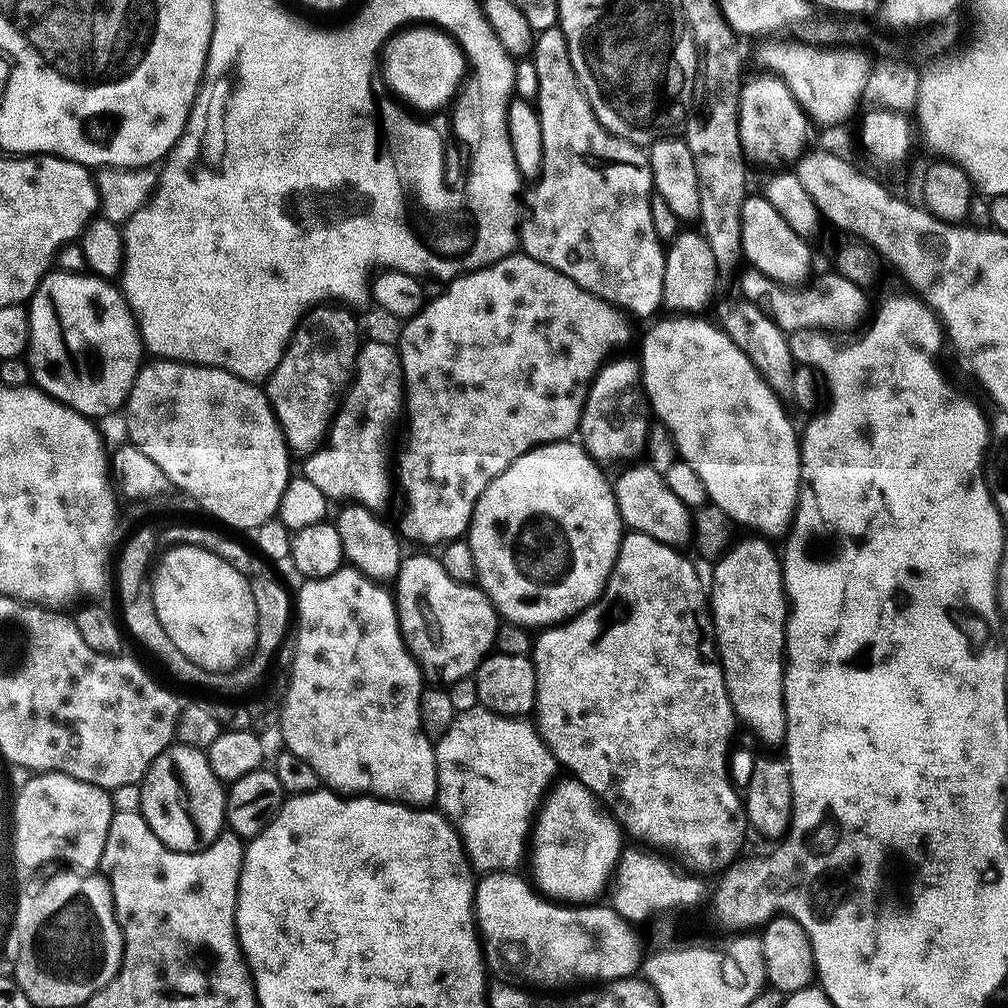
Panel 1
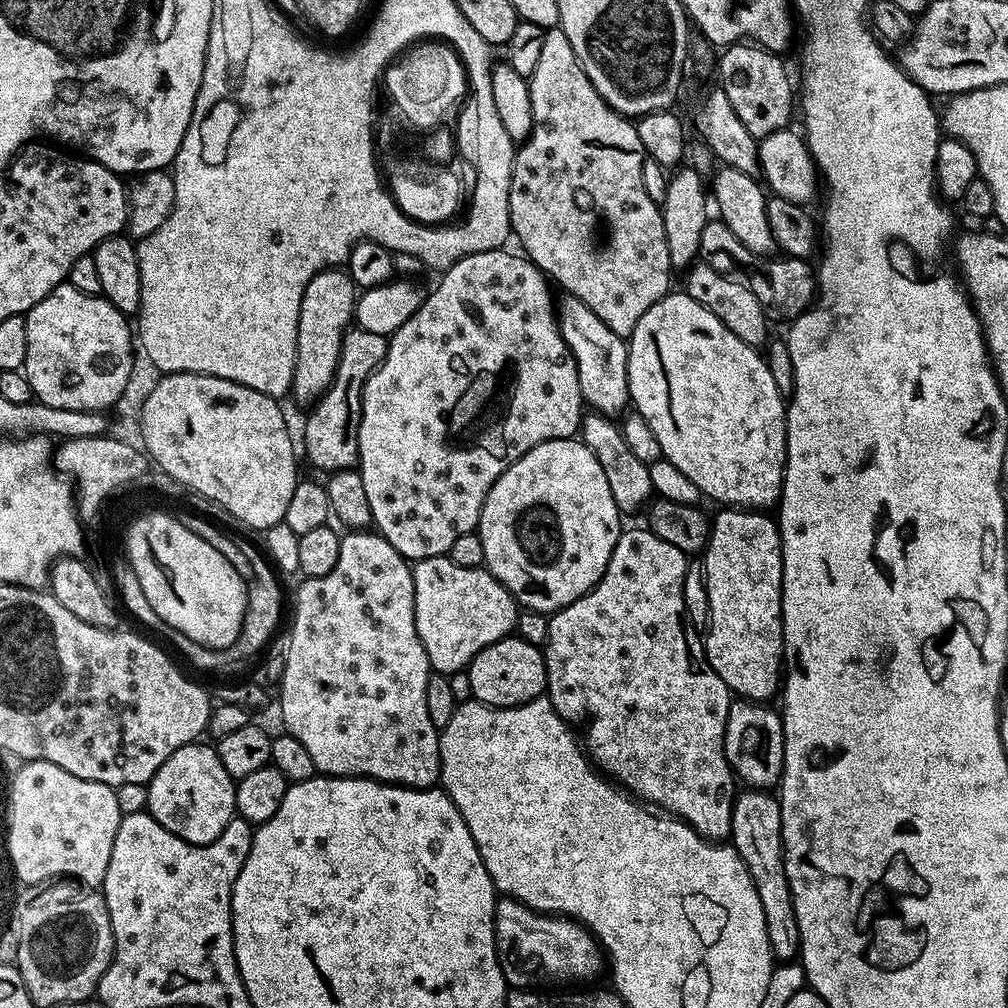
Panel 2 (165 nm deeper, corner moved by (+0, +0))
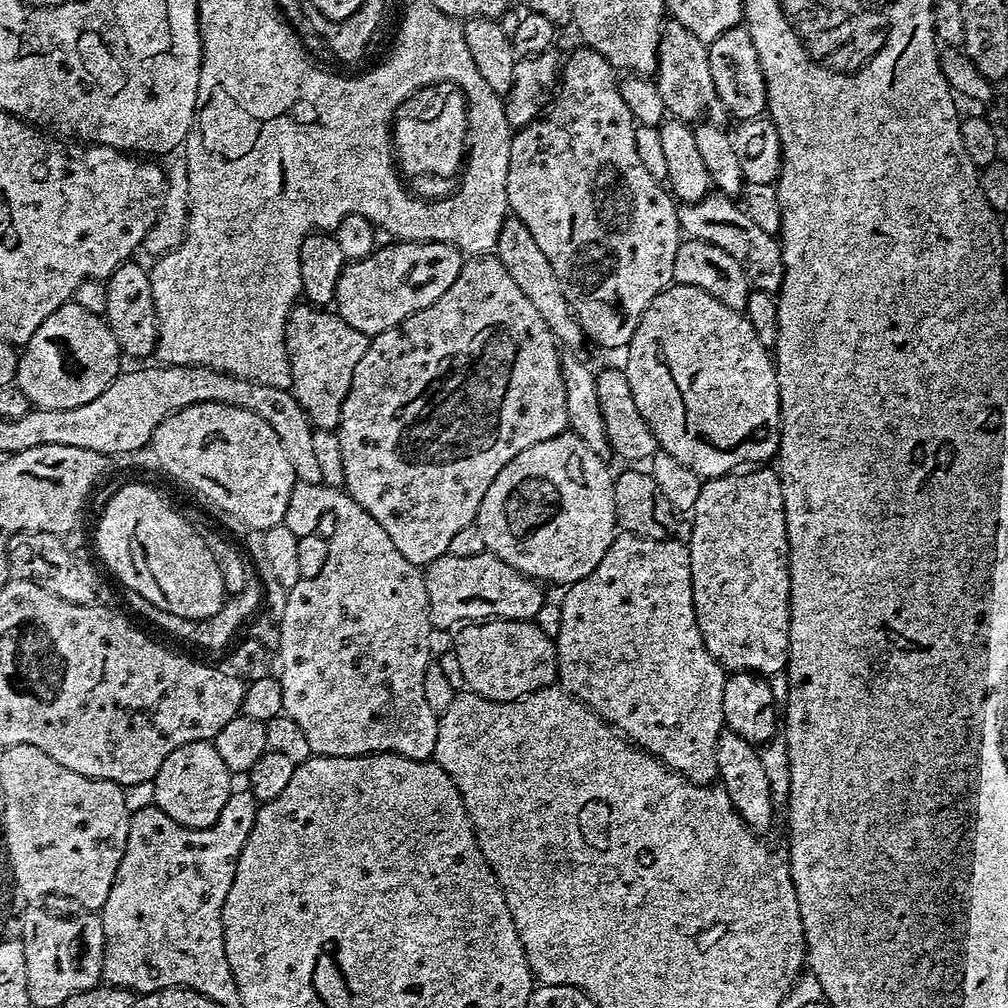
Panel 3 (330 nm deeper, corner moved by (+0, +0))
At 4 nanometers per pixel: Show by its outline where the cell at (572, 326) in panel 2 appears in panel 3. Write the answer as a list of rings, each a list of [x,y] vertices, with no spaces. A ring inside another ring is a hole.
[[[515,218],[505,220],[498,234],[495,255],[500,257],[502,266],[506,266],[510,278],[514,278],[514,283],[522,289],[522,294],[526,294],[526,298],[530,298],[530,303],[537,308],[538,314],[542,314],[542,322],[550,326],[553,336],[561,345],[576,346],[572,344],[585,343],[584,331],[576,321],[576,313],[572,311],[564,297],[564,291],[558,282],[558,274],[554,274],[546,254],[542,254],[538,242],[534,242],[530,230],[526,230],[521,220]]]

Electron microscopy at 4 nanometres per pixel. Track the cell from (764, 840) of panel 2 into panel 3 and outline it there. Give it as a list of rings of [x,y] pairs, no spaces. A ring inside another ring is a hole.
[[[725,730],[718,734],[714,762],[719,787],[726,790],[726,794],[730,798],[734,810],[742,818],[742,822],[752,832],[764,834],[776,816],[776,808],[772,805],[774,803],[772,785],[766,778],[766,766],[762,766],[762,758],[757,745],[746,742],[746,738]]]

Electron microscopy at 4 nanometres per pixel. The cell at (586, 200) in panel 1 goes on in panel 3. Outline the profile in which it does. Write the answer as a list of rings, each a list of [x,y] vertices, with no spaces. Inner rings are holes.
[[[579,46],[568,57],[563,57],[562,67],[559,69],[558,87],[548,104],[546,111],[539,118],[530,121],[524,127],[515,129],[510,142],[510,166],[506,170],[506,198],[511,215],[521,220],[530,230],[534,242],[542,249],[542,254],[550,261],[554,274],[558,274],[558,282],[564,291],[564,297],[568,300],[572,311],[576,313],[576,321],[582,326],[585,337],[589,341],[601,344],[604,348],[627,349],[628,344],[634,338],[634,334],[640,325],[640,319],[644,312],[654,302],[654,298],[673,283],[674,254],[678,254],[678,246],[682,239],[678,214],[678,204],[670,195],[667,187],[661,181],[650,178],[649,172],[642,167],[638,158],[638,150],[634,147],[634,134],[637,125],[626,103],[622,102],[619,94],[618,72],[612,67],[602,54],[598,54],[593,48]]]

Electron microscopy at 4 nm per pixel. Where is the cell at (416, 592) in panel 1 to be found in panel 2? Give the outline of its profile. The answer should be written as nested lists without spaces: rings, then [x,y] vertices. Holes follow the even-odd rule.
[[[435,556],[415,561],[412,577],[414,626],[432,672],[465,671],[482,649],[513,635],[518,615],[516,599],[487,568],[458,566],[447,556]]]

